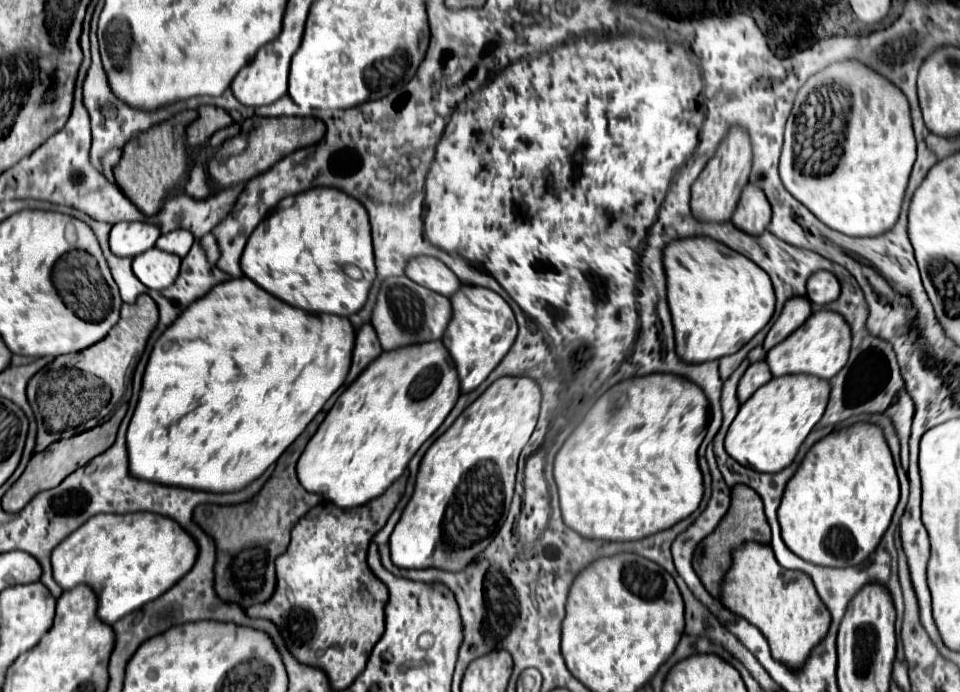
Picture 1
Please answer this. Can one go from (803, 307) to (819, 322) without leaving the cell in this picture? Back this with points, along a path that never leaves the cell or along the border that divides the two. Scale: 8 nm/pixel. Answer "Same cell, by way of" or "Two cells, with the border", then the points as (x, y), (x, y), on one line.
Two cells, with the border (770, 351), (777, 344), (781, 344), (783, 340), (790, 338), (793, 332), (796, 332), (797, 328), (800, 328), (812, 313)

